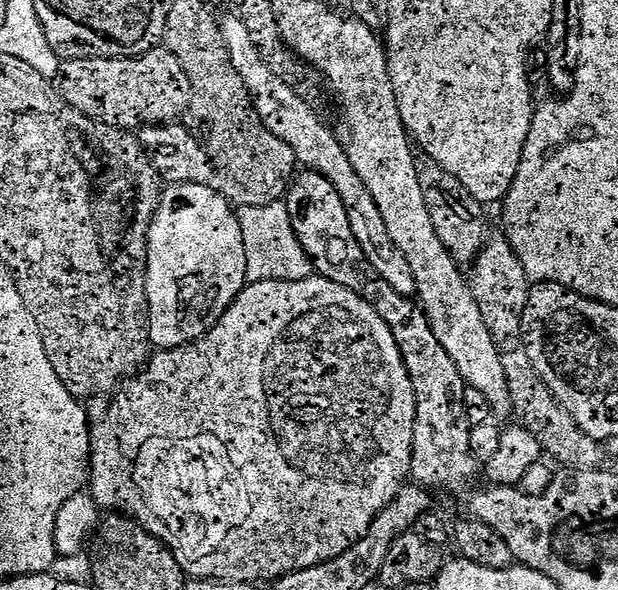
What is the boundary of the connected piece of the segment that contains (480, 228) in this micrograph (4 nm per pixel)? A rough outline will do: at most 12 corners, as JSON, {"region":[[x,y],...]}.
{"region":[[433,157],[416,158],[426,211],[461,267],[490,236],[481,205]]}

